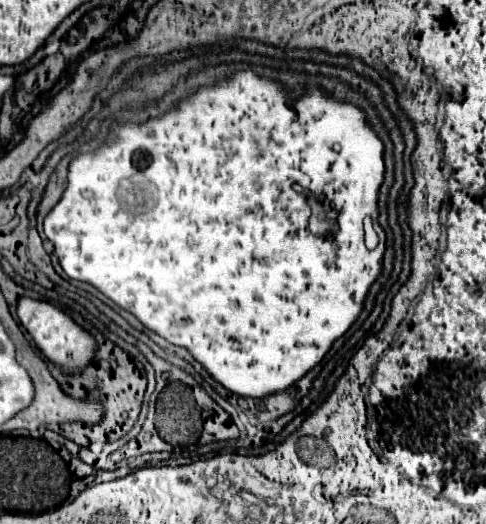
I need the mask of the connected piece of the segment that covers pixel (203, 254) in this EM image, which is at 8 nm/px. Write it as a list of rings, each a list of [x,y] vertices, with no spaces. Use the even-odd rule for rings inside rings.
[[[236,72],[228,82],[220,82],[212,88],[200,88],[174,112],[162,118],[148,120],[146,124],[112,124],[112,134],[106,146],[92,154],[80,154],[70,162],[68,188],[58,206],[54,206],[44,220],[44,232],[58,250],[60,266],[70,278],[92,284],[120,308],[132,312],[146,328],[154,330],[172,344],[188,348],[192,356],[230,392],[250,398],[264,398],[286,390],[326,356],[332,342],[340,338],[362,312],[366,292],[382,270],[382,254],[386,250],[386,235],[378,222],[378,188],[384,180],[384,146],[366,126],[364,114],[352,104],[328,100],[318,88],[310,88],[298,102],[288,102],[284,96],[286,92],[280,84],[264,80],[254,72]],[[295,184],[302,186],[315,201],[323,201],[329,218],[336,218],[332,224],[332,236],[310,234],[308,221],[311,209],[304,193],[293,190]],[[367,216],[373,219],[379,236],[379,244],[374,250],[368,250],[364,244],[362,222]],[[140,234],[168,234],[168,238],[160,238],[156,246],[144,248],[142,252]]]

